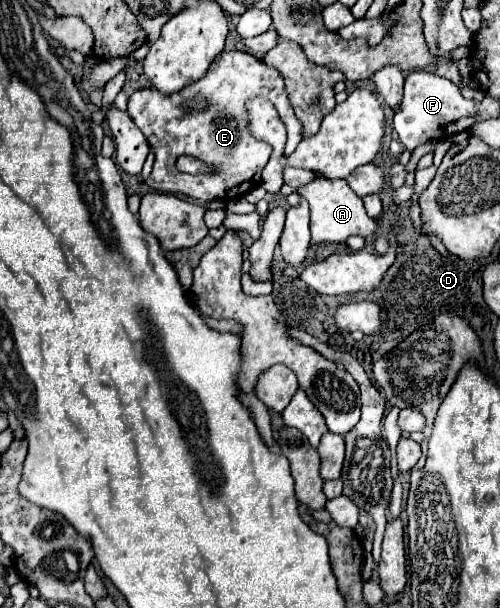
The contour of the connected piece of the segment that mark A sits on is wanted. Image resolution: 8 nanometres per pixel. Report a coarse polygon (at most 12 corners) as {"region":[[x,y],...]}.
{"region":[[343,179],[297,187],[311,207],[310,248],[377,231]]}

